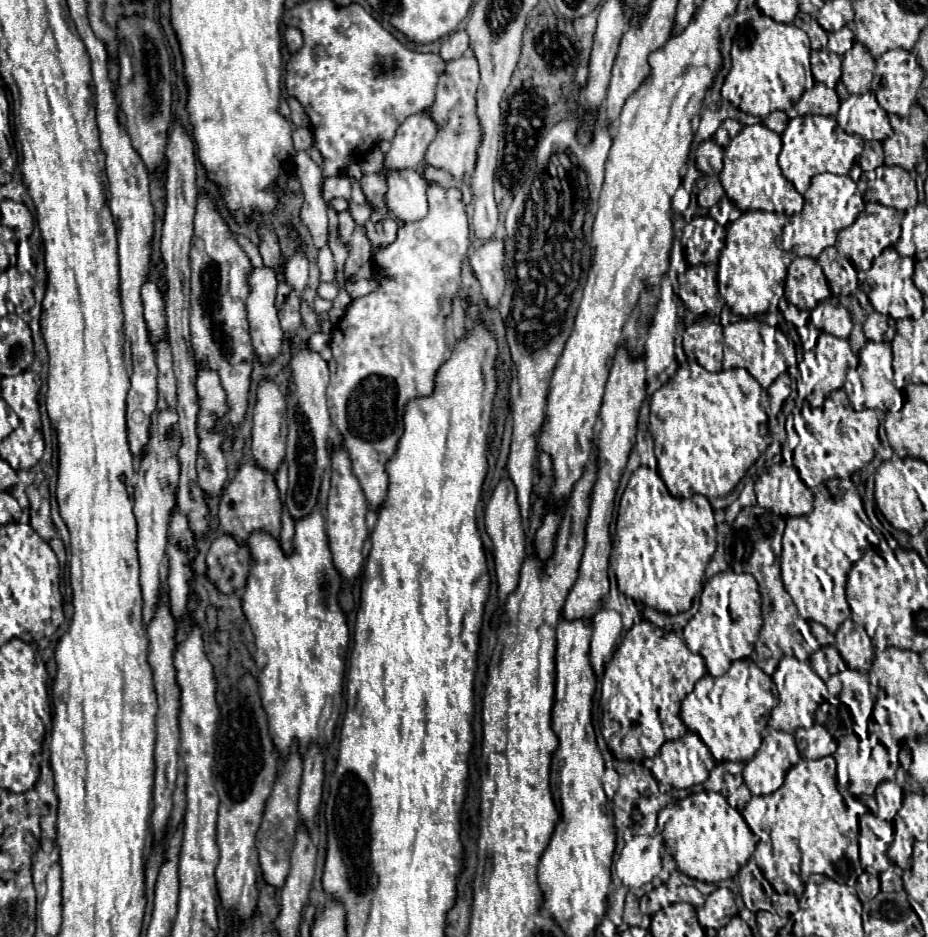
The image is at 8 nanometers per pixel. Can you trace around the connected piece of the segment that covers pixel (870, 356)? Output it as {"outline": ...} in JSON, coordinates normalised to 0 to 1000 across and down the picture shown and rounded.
{"outline":[[[935,364],[929,375],[925,377],[927,381],[927,392],[925,392],[925,398],[927,398],[927,403],[913,403],[908,412],[917,433],[921,435],[920,438],[927,439],[931,435],[932,424],[933,424],[933,434],[935,436],[948,436],[948,439],[955,439],[963,432],[959,430],[966,430],[970,428],[970,417],[963,413],[962,407],[962,392],[961,392],[961,374],[959,366],[944,366],[944,364]]]}

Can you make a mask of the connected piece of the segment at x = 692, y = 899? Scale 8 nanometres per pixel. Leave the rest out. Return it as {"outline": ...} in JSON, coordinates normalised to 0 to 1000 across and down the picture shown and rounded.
{"outline":[[[731,945],[731,947],[720,949],[720,959],[722,962],[739,962],[739,964],[748,966],[750,970],[754,970],[759,966],[759,955],[750,947],[741,947],[741,945]]]}

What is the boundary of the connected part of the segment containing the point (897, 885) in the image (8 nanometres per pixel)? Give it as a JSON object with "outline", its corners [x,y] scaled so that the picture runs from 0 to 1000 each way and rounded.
{"outline":[[[962,922],[962,924],[963,925],[959,925],[948,935],[948,948],[950,952],[962,952],[973,949],[973,941],[971,938],[972,930],[971,927],[967,926],[966,923]]]}

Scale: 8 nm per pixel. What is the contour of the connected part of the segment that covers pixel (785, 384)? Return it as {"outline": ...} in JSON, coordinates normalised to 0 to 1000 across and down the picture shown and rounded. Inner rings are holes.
{"outline":[[[843,398],[830,413],[828,413],[828,422],[830,422],[830,441],[837,443],[843,434],[843,430],[847,428],[847,424],[851,422],[851,402],[849,398]]]}

